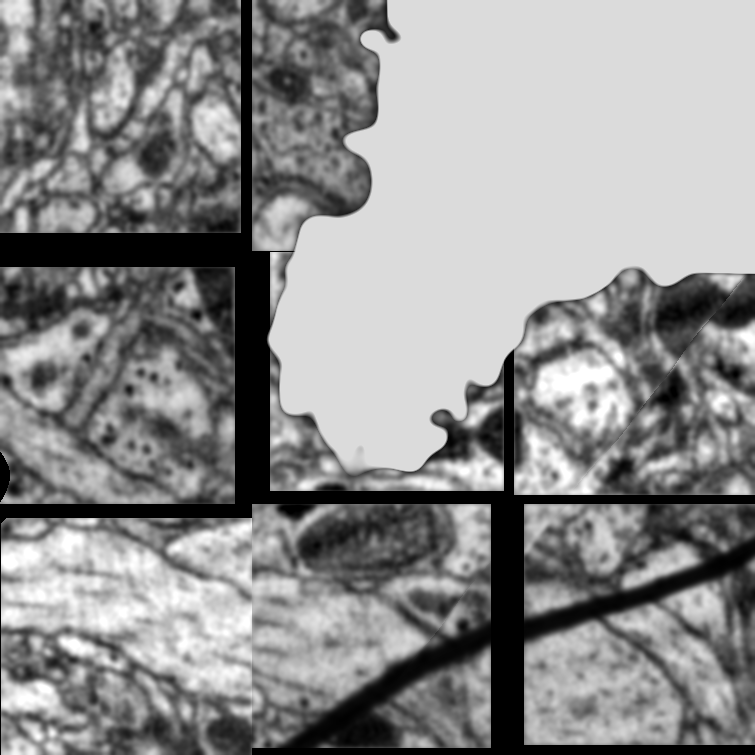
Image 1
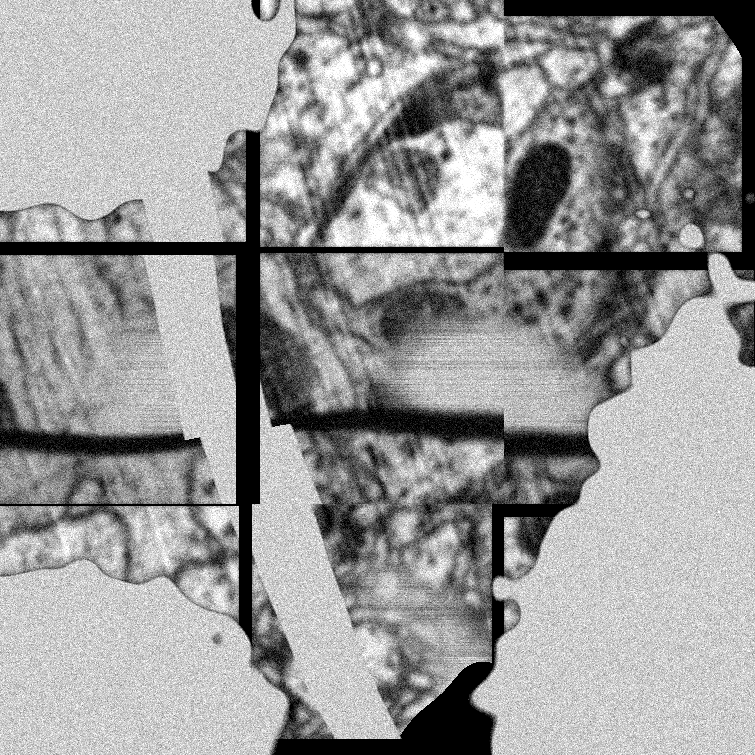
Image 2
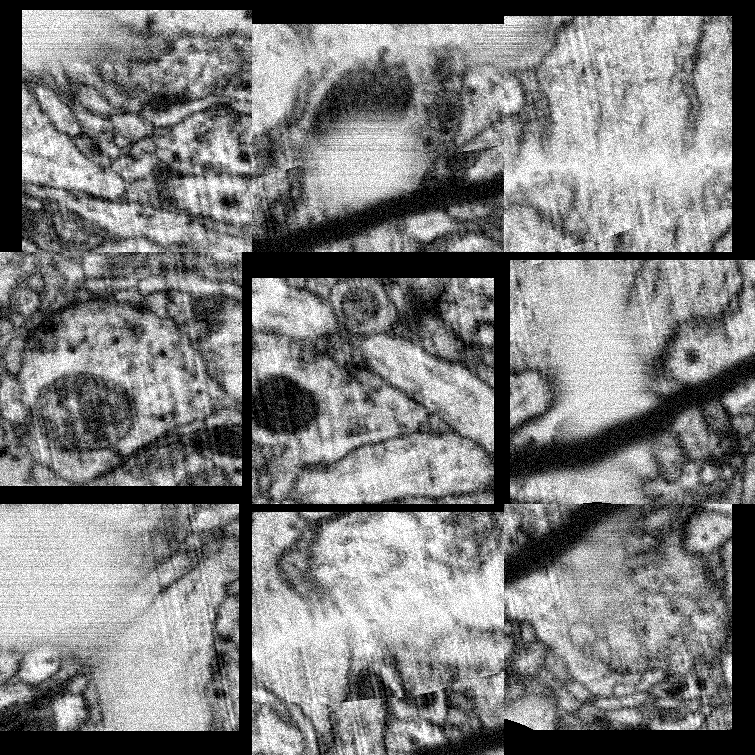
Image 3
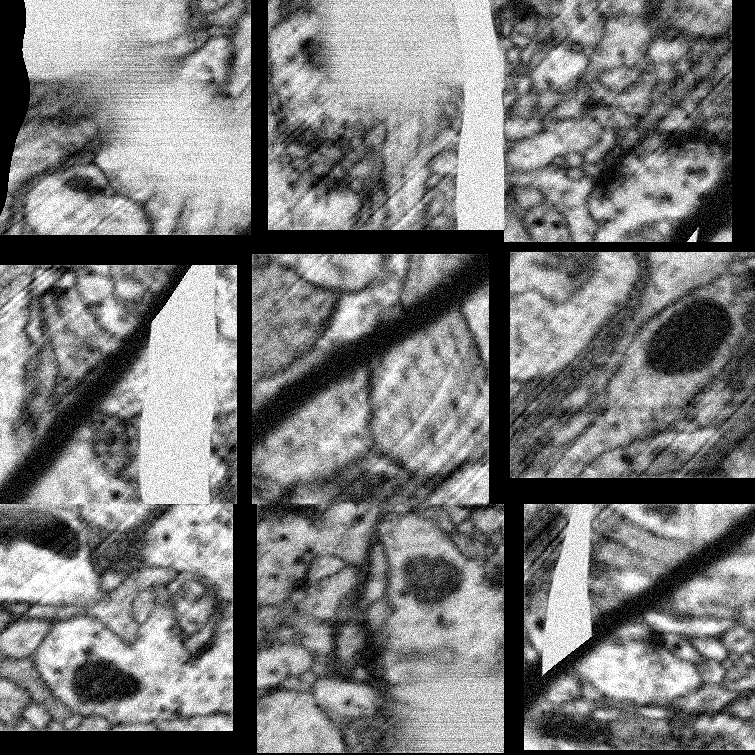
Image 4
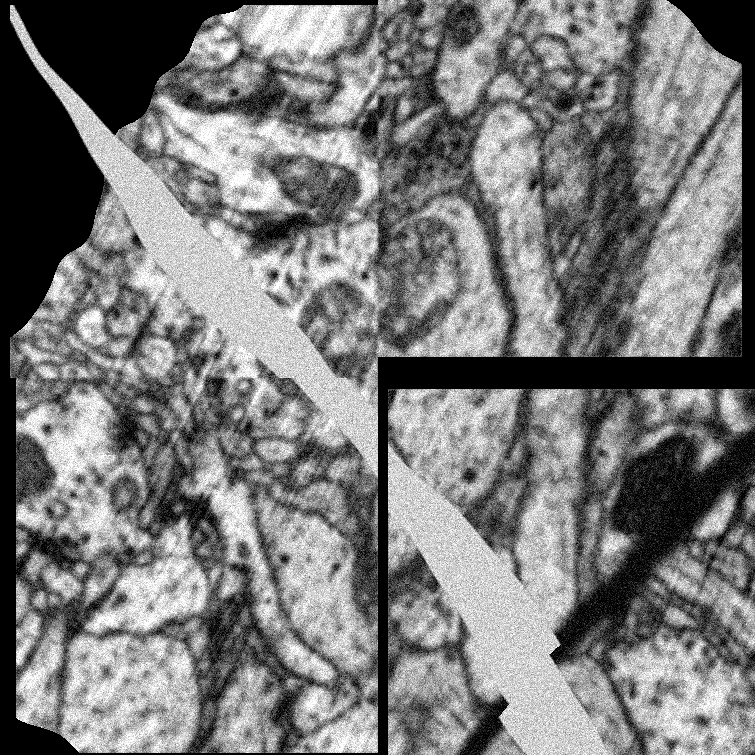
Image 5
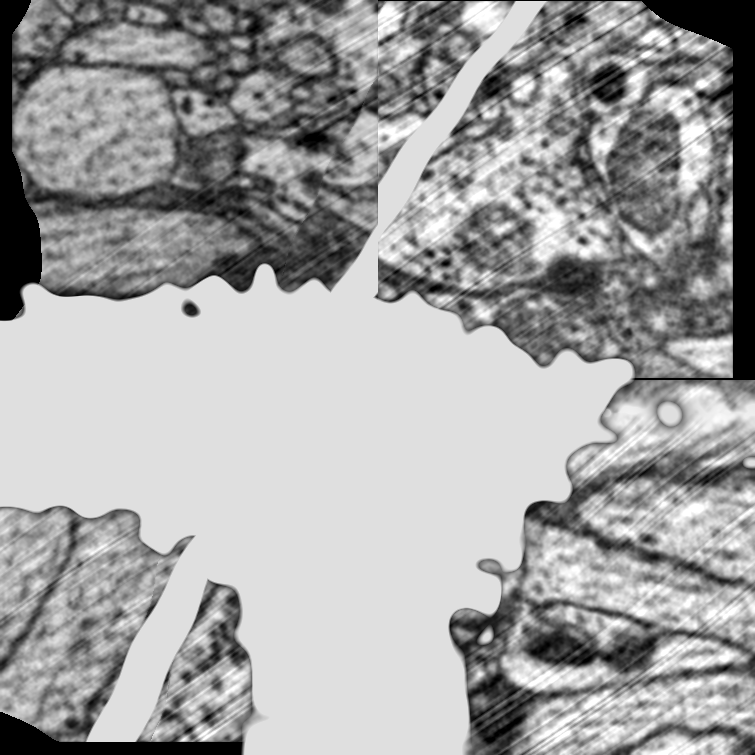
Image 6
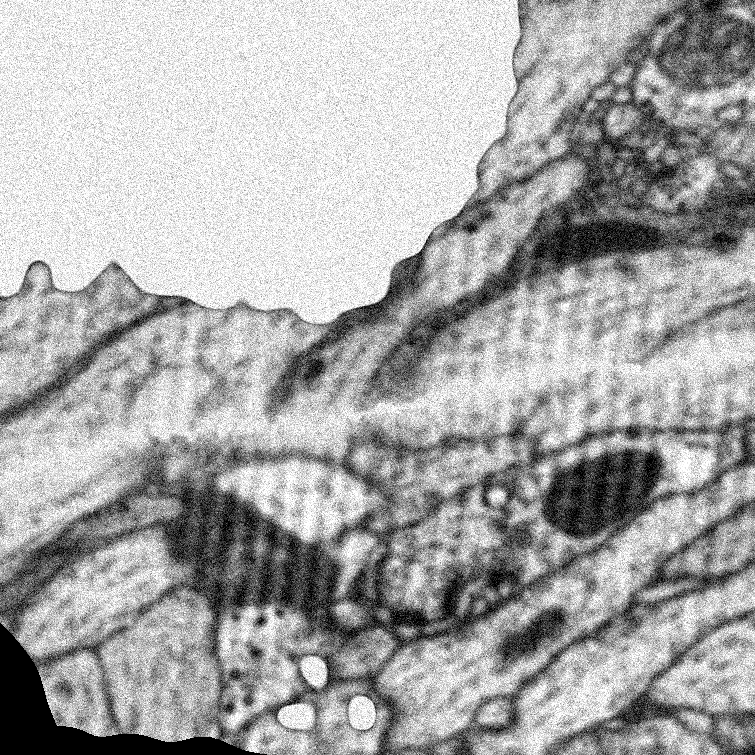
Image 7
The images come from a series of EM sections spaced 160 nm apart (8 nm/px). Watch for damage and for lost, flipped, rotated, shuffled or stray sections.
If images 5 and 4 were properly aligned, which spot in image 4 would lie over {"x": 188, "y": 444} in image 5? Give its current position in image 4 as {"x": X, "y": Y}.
{"x": 513, "y": 203}

